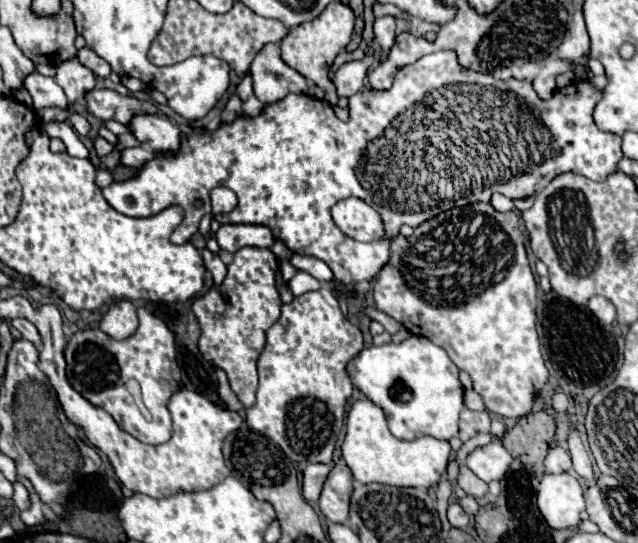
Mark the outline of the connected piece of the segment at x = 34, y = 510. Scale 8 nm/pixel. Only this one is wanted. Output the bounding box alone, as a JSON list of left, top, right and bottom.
[19,476,45,526]

